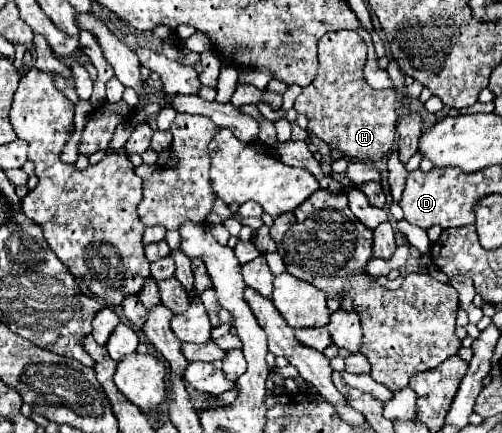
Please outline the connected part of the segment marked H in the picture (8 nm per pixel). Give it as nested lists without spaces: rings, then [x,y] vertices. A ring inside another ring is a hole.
[[[338,30],[328,32],[318,42],[318,72],[312,84],[302,88],[300,96],[294,102],[294,110],[298,114],[304,114],[308,118],[308,132],[324,140],[328,146],[342,152],[342,156],[356,158],[356,160],[370,160],[378,162],[382,160],[394,146],[396,138],[396,102],[398,92],[394,88],[388,90],[376,90],[368,86],[364,80],[364,64],[366,64],[366,44],[364,40],[352,32],[352,30]]]

